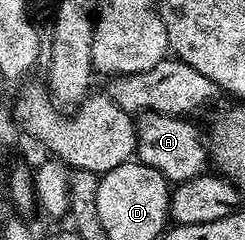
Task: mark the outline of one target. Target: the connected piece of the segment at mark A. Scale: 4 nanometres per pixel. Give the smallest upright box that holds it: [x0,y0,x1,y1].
[134,110,208,184]

